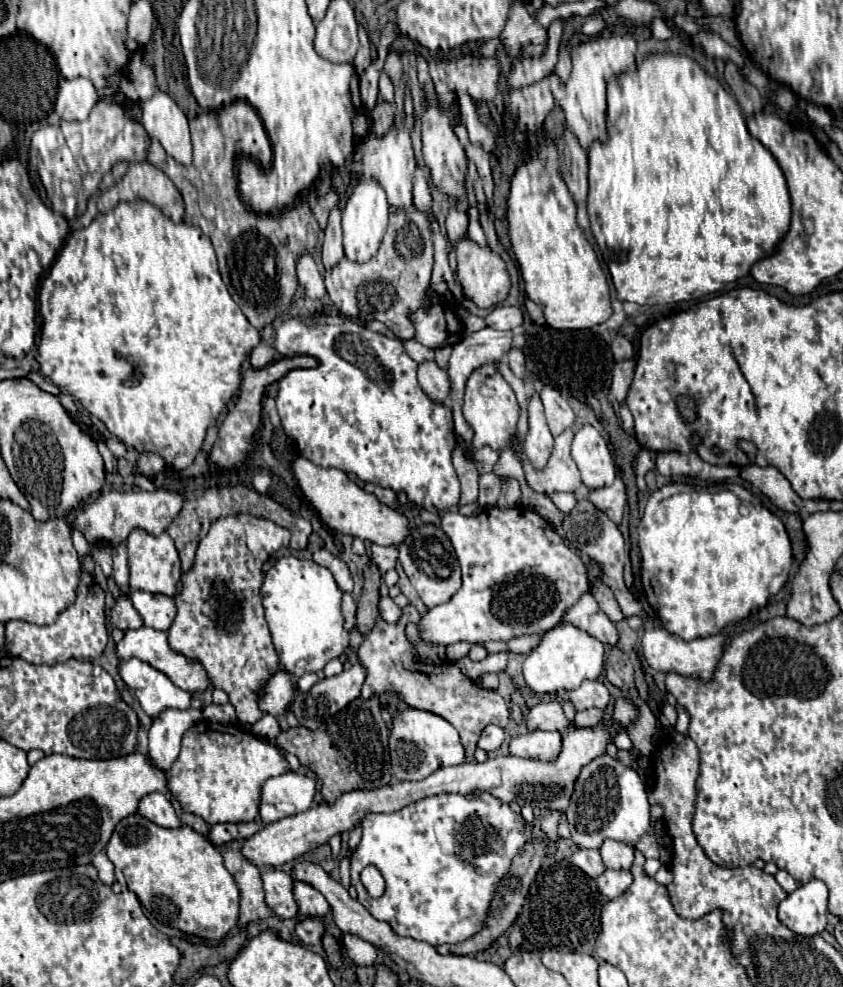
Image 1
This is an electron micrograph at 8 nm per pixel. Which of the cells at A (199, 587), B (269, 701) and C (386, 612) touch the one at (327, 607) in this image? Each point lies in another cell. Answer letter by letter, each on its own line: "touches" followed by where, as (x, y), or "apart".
A: touches (267, 623)
B: touches (288, 672)
C: apart

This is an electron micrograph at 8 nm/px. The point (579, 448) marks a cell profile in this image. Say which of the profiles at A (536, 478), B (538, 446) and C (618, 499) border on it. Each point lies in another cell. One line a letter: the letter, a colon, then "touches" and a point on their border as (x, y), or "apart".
A: touches (574, 459)
B: apart
C: touches (603, 486)

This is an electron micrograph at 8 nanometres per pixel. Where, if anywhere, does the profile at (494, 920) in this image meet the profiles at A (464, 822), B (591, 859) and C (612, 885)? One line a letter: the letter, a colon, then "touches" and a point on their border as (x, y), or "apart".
A: touches (494, 897)
B: apart
C: apart

